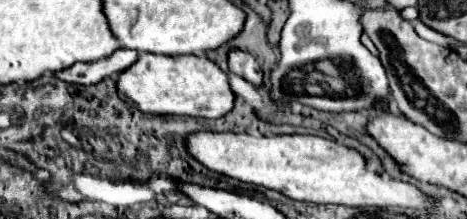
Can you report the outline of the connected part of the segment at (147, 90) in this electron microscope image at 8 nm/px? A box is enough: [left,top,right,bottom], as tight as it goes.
[117,54,235,118]

